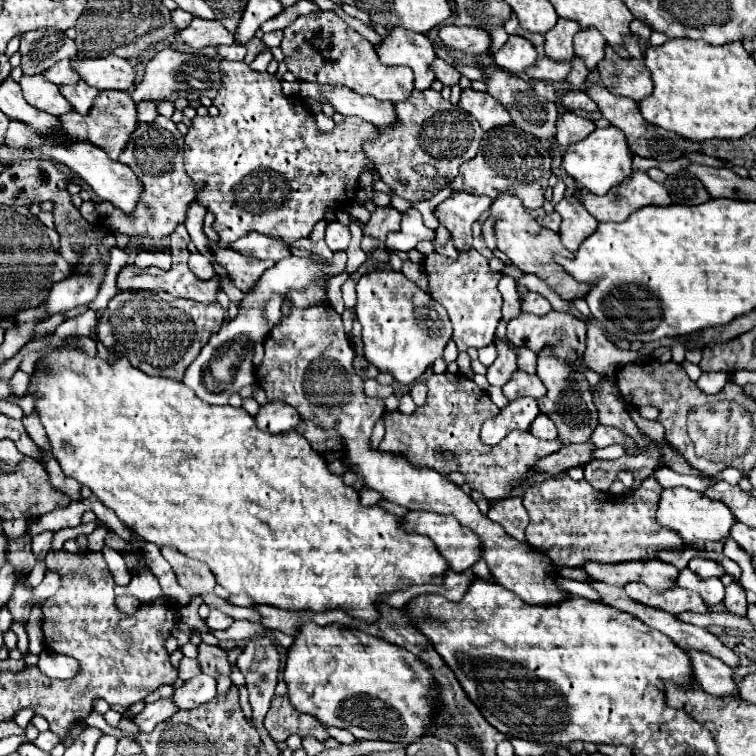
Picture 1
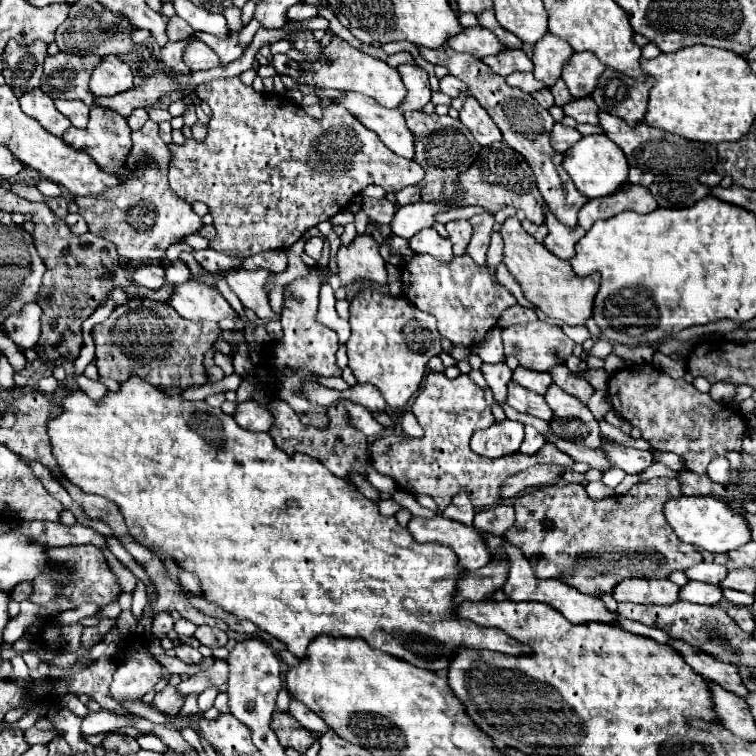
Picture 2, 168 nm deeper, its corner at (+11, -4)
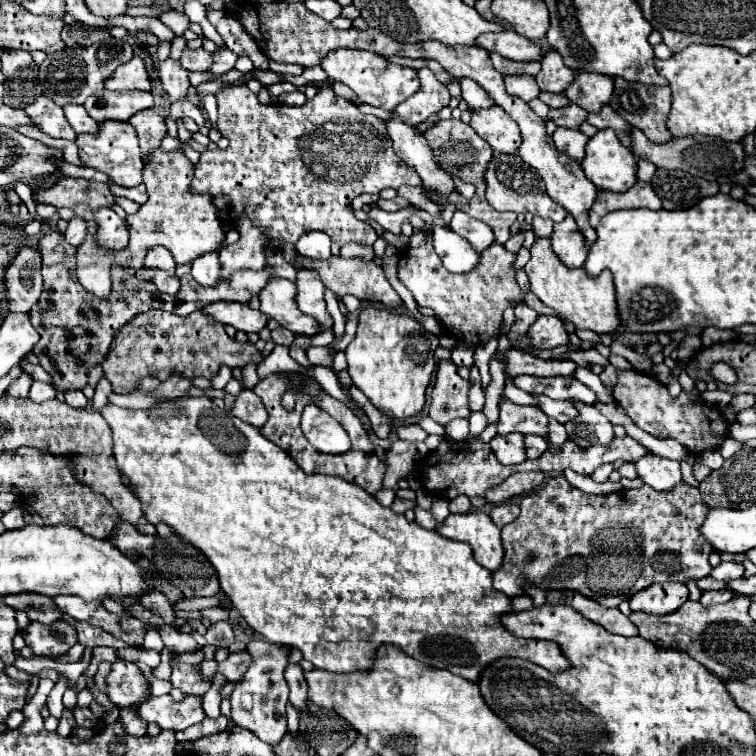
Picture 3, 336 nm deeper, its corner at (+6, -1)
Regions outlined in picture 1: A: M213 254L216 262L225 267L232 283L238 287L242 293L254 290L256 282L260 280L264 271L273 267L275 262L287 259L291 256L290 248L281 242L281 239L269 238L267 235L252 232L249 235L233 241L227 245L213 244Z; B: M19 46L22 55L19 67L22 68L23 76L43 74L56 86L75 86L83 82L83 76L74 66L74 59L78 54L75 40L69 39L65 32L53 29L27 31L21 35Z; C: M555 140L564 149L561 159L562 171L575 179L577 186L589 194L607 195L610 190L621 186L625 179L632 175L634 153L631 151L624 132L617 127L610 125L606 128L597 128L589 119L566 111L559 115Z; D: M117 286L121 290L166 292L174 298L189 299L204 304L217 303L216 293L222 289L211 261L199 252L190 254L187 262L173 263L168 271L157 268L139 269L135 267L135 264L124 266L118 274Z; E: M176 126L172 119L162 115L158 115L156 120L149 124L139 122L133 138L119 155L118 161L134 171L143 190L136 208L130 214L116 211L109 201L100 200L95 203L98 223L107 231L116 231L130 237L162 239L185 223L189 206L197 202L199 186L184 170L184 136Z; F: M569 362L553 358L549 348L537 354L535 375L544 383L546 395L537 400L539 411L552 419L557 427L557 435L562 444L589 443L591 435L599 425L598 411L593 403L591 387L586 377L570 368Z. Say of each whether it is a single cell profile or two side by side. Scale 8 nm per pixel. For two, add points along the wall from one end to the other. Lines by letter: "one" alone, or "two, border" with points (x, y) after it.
A: two, border (226, 246), (242, 254), (255, 258), (270, 259), (274, 262)
B: two, border (73, 59), (71, 57), (62, 58), (56, 61), (43, 74)
C: two, border (597, 128), (585, 138), (569, 144), (564, 149)
D: two, border (187, 262), (188, 269), (200, 279), (206, 280), (216, 276)
E: one
F: one

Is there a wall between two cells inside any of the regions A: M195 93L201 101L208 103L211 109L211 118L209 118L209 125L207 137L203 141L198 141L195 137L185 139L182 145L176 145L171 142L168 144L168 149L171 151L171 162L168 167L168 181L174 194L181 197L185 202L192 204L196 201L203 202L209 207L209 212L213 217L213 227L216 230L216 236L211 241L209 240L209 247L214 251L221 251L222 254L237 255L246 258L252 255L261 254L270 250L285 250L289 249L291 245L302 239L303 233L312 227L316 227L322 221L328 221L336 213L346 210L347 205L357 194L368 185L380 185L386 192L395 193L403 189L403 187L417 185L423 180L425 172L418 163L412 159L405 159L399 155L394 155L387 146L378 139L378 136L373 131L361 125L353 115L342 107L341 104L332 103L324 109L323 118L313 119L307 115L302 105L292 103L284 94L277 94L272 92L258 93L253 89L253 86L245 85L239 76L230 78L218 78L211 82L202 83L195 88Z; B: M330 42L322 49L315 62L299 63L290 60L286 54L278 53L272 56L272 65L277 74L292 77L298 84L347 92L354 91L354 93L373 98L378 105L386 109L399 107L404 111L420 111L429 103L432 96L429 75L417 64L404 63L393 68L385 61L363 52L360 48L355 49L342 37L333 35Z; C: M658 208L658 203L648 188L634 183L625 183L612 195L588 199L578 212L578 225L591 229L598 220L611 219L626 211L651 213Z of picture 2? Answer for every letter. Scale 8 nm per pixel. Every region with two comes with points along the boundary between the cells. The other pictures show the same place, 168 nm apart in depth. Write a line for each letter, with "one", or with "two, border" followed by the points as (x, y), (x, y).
A: one
B: two, border (396, 68), (406, 89), (399, 106)
C: one

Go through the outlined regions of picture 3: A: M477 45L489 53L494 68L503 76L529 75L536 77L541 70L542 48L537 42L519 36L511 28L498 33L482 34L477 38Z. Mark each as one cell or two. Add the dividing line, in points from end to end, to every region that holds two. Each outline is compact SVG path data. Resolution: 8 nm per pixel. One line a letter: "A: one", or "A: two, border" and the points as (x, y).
A: two, border (489, 53), (496, 52), (515, 61), (540, 61)

